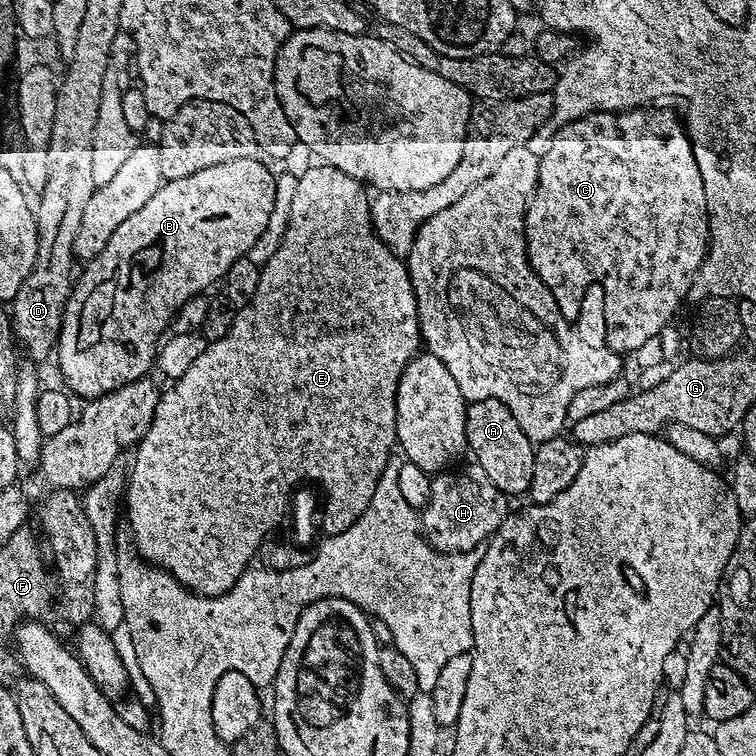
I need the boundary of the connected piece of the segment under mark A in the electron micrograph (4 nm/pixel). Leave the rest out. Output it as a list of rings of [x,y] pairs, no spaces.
[[[482,398],[473,400],[466,410],[466,442],[470,452],[473,452],[474,462],[486,470],[490,482],[498,486],[505,496],[523,497],[530,486],[530,478],[534,475],[533,442],[526,438],[522,426],[518,426],[514,414],[510,414],[510,406],[506,402],[498,402],[498,398]]]

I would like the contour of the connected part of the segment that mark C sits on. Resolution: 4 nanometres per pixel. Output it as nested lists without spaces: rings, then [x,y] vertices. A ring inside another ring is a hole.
[[[629,108],[627,112],[591,112],[574,122],[561,123],[561,128],[552,136],[552,141],[539,153],[538,180],[536,192],[528,203],[528,213],[524,216],[524,241],[528,251],[528,261],[542,278],[542,282],[554,294],[554,302],[562,314],[575,318],[580,312],[580,303],[584,300],[588,288],[600,284],[604,295],[604,337],[603,343],[612,352],[627,354],[644,348],[652,339],[659,337],[669,327],[672,315],[680,308],[680,303],[692,291],[692,280],[696,272],[704,265],[704,255],[710,242],[710,230],[706,226],[706,194],[702,186],[702,174],[698,174],[698,162],[694,162],[694,150],[685,125],[670,108]]]

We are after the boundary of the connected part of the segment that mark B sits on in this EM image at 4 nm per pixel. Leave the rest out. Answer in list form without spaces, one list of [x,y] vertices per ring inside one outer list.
[[[251,156],[250,158],[234,158],[230,162],[222,162],[218,166],[206,166],[186,178],[177,180],[164,180],[160,189],[138,210],[135,214],[130,214],[114,234],[110,234],[110,242],[92,260],[83,265],[84,273],[75,277],[72,292],[68,296],[68,301],[62,314],[62,326],[60,327],[60,336],[56,339],[54,349],[54,360],[60,367],[60,376],[64,379],[63,387],[67,389],[73,397],[84,396],[85,401],[92,400],[102,394],[110,394],[110,390],[118,390],[118,386],[126,386],[135,380],[145,379],[149,375],[156,359],[158,345],[162,337],[169,331],[172,323],[172,316],[177,309],[190,298],[207,293],[211,284],[219,285],[223,281],[226,270],[234,266],[238,258],[248,255],[250,246],[258,242],[258,237],[262,235],[262,230],[266,230],[266,222],[270,219],[271,212],[274,211],[274,194],[276,190],[276,176],[266,165],[260,161],[260,158]]]

